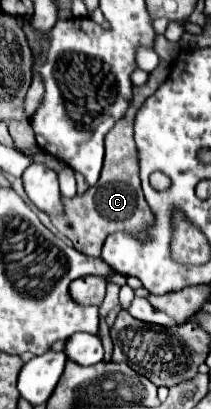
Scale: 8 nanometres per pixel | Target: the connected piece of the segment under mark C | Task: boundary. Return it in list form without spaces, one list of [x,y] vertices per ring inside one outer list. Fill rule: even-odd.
[[[160,59],[158,67],[150,73],[148,83],[132,89],[134,97],[130,101],[130,107],[126,109],[124,117],[118,119],[116,125],[112,127],[112,131],[106,135],[106,157],[104,157],[104,167],[102,167],[98,183],[94,187],[90,187],[86,193],[76,195],[72,199],[62,197],[62,203],[64,203],[62,215],[50,217],[52,225],[74,243],[74,249],[78,249],[84,255],[100,257],[100,249],[104,245],[104,239],[112,233],[126,231],[126,233],[142,239],[146,229],[150,225],[154,225],[154,213],[148,207],[148,203],[144,201],[144,195],[140,189],[138,151],[136,151],[134,137],[132,137],[134,135],[132,121],[134,121],[138,107],[158,89],[160,81],[166,79],[166,75],[168,75],[168,63],[164,59]]]

